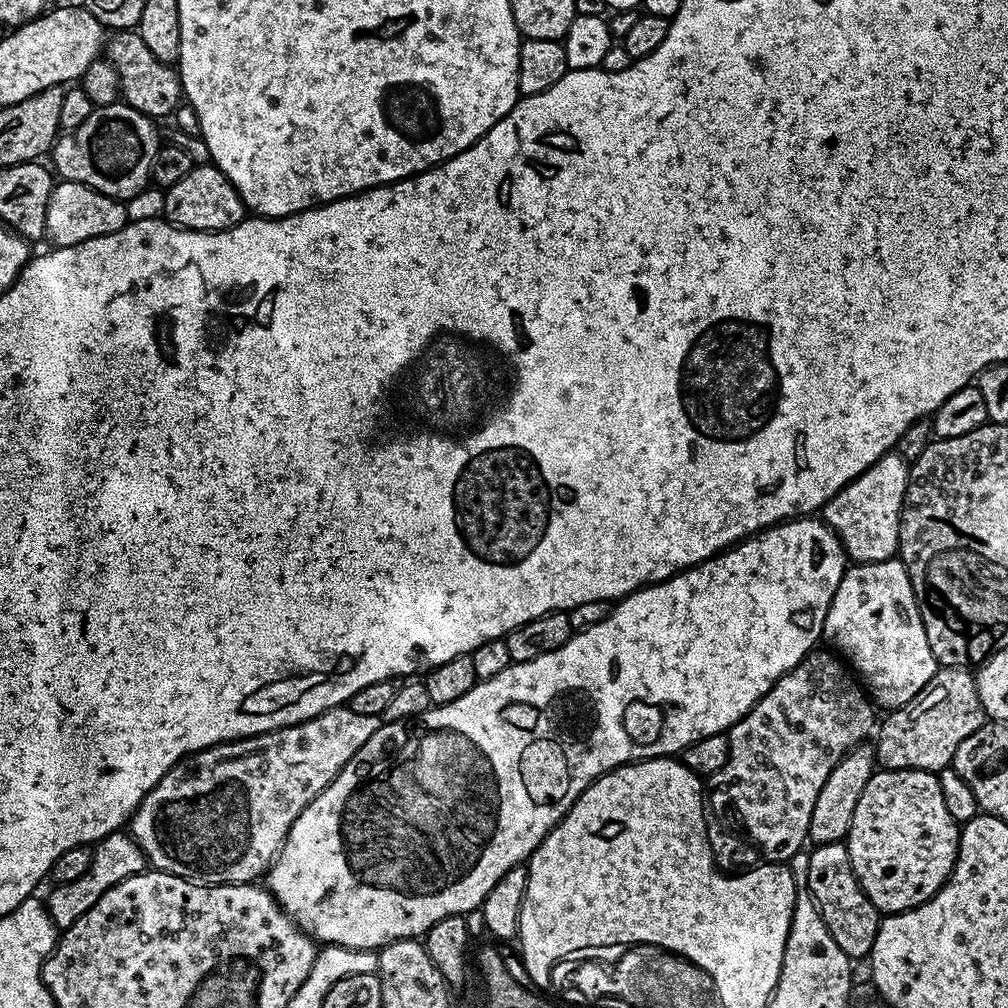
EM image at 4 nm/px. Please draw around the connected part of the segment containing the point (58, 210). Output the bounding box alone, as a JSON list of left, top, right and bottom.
[45,180,130,248]

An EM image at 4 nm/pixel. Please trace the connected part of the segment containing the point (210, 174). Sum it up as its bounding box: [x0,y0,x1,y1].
[163,163,246,232]

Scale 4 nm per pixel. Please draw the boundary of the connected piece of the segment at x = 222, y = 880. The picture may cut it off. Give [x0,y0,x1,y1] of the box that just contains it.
[130,706,382,886]

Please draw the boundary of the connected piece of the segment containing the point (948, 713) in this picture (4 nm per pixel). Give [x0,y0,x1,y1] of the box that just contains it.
[874,666,986,774]

